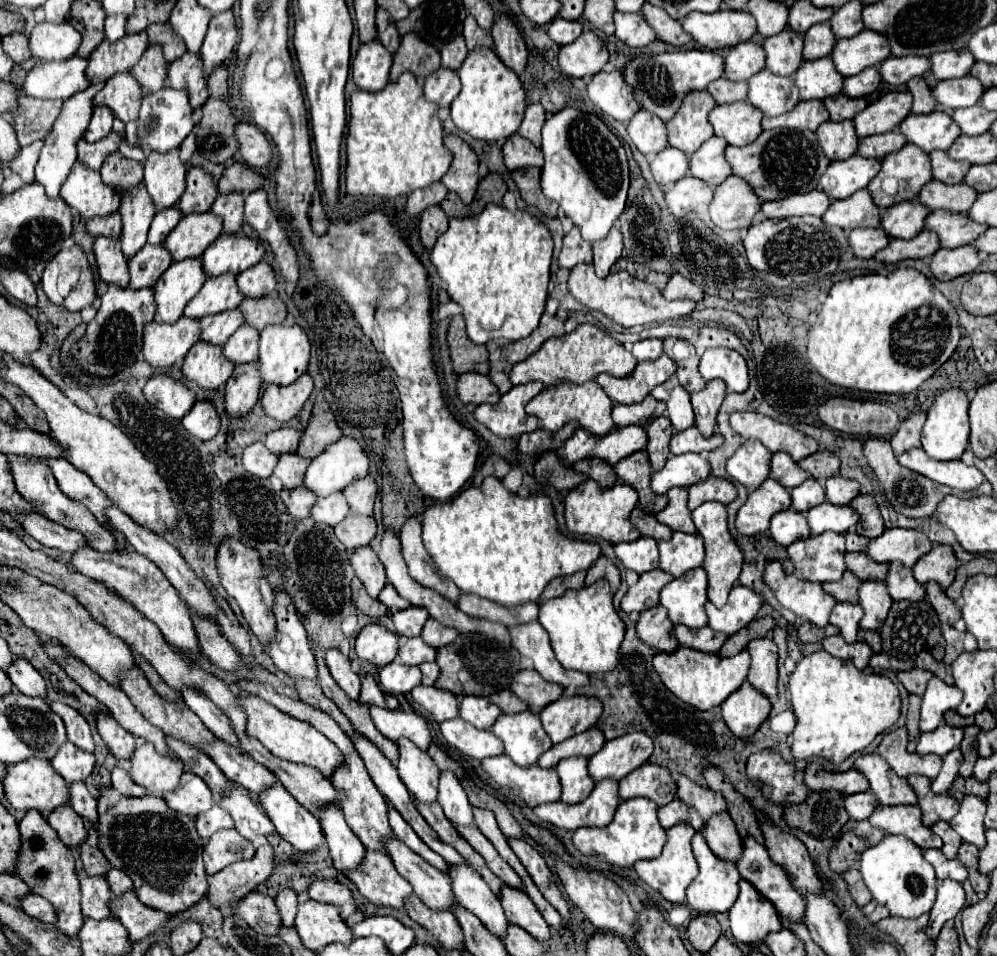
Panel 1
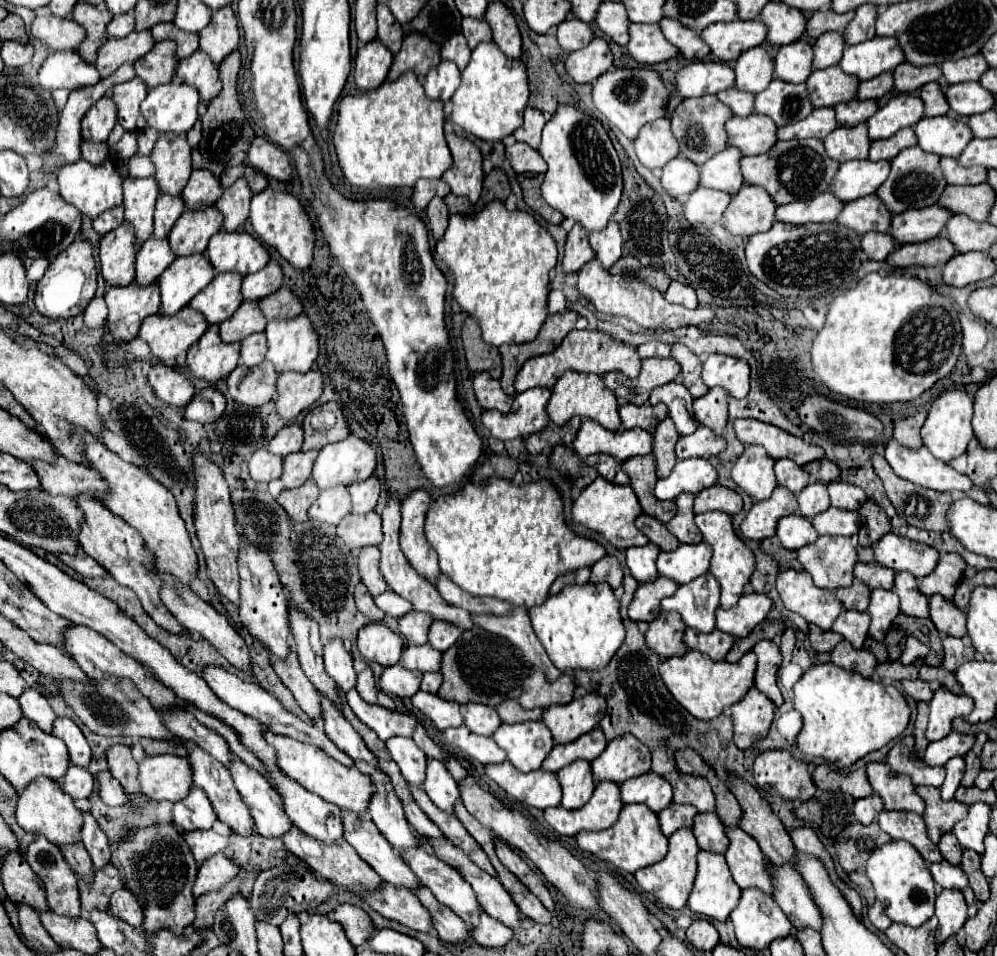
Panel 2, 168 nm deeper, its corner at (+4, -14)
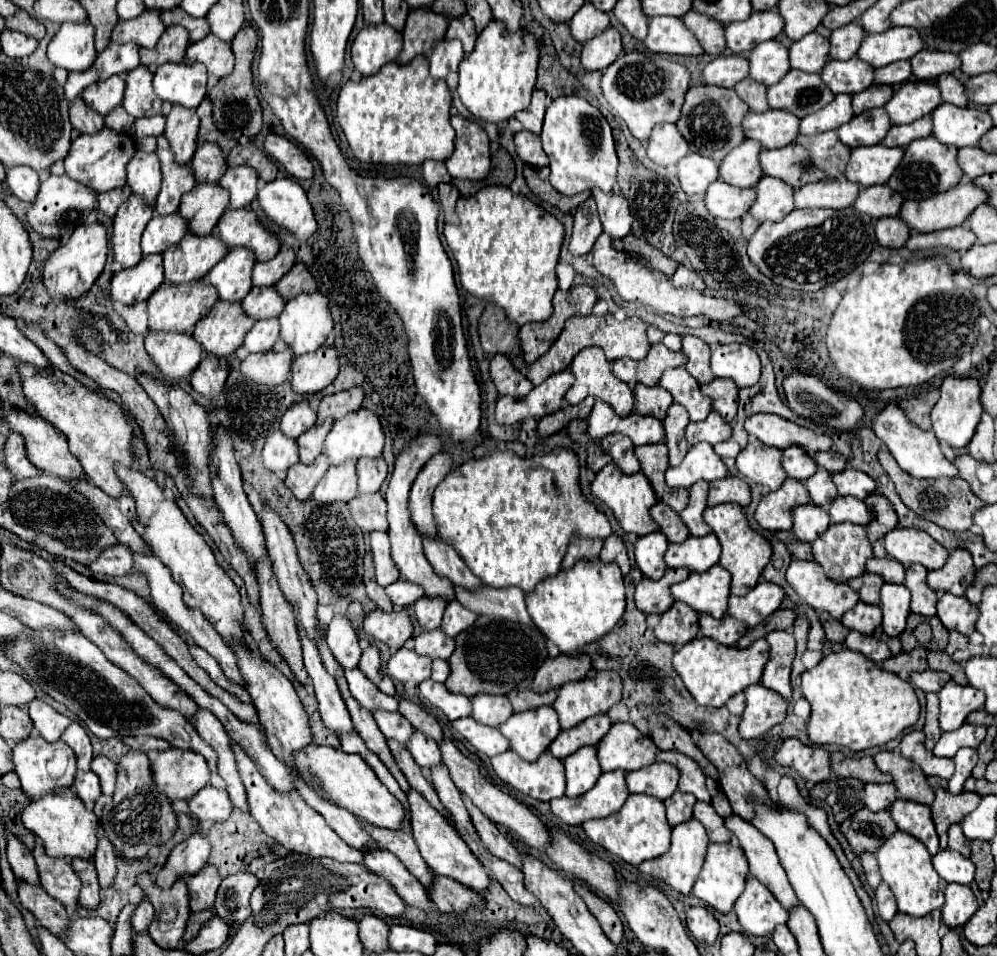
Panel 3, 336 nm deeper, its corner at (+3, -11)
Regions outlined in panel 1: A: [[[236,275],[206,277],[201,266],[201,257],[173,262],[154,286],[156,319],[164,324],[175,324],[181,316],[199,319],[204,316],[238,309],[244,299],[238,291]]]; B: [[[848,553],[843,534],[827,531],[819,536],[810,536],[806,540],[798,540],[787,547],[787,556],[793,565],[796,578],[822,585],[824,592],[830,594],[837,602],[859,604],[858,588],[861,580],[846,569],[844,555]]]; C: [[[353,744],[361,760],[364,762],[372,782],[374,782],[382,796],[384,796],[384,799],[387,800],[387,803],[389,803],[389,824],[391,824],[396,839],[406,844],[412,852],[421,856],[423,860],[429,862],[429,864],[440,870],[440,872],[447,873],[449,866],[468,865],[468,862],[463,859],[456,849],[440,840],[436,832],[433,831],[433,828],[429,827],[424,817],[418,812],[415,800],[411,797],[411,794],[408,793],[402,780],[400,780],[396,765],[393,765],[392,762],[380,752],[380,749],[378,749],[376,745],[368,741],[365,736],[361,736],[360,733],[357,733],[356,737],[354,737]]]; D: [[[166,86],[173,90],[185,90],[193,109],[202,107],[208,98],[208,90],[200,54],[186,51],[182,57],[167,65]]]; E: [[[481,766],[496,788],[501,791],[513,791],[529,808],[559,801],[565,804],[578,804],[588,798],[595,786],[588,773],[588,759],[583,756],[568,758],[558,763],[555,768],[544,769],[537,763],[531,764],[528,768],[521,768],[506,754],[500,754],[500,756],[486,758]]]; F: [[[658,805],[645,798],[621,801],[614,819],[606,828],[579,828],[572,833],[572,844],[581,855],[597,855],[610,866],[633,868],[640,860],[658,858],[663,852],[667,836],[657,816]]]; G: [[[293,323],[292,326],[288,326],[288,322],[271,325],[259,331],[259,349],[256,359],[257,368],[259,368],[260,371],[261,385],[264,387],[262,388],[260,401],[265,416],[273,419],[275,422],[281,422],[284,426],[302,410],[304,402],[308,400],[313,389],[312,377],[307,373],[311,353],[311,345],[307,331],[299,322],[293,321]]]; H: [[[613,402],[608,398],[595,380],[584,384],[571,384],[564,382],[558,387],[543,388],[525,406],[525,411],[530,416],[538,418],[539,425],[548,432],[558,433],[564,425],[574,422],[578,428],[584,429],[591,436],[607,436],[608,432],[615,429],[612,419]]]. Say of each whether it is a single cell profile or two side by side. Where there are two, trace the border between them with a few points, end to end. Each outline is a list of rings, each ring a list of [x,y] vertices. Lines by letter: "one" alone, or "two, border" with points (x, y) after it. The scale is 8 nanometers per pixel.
A: two, border (207, 277), (195, 296), (183, 307), (183, 314)
B: two, border (846, 569), (838, 579), (824, 581), (821, 584)
C: two, border (388, 805), (391, 805), (412, 830), (449, 865)
D: one
E: two, border (555, 768), (560, 783), (560, 800)
F: one
G: two, border (306, 373), (302, 373), (286, 385), (269, 384), (263, 386)
H: one

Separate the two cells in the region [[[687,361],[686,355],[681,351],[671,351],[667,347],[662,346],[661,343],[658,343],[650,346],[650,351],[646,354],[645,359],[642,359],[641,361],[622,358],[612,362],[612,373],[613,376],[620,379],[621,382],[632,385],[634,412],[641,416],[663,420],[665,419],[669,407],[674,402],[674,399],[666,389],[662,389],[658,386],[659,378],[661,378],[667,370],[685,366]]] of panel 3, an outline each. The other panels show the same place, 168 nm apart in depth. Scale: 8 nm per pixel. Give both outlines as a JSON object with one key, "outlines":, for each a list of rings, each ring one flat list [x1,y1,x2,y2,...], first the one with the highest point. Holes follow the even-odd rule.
{"outlines":[[[658,343,650,346,650,351,641,361,622,358,612,362,612,373,621,382,653,387,658,385,659,378,665,371,685,366,687,361,681,351,671,351]],[[632,385,634,395,634,412,638,415,665,419,669,407,674,402,673,397,666,389,655,385,653,387]]]}

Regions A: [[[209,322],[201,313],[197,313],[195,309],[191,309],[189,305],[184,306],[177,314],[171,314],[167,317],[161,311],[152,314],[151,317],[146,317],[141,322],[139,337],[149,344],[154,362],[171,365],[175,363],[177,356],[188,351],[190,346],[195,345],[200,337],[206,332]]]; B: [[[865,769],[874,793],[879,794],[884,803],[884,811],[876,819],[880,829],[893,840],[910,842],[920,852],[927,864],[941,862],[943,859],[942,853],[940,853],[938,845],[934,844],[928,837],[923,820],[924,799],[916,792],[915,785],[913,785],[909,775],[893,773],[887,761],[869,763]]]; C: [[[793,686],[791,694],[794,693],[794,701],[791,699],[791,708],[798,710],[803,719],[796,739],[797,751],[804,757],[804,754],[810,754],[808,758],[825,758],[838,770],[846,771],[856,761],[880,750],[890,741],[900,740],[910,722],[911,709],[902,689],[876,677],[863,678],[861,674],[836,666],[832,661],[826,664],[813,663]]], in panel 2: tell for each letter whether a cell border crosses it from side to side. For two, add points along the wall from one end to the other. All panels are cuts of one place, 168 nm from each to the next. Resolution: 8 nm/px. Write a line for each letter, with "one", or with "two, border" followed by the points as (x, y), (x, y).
A: one
B: two, border (884, 809), (906, 810), (922, 815)
C: one

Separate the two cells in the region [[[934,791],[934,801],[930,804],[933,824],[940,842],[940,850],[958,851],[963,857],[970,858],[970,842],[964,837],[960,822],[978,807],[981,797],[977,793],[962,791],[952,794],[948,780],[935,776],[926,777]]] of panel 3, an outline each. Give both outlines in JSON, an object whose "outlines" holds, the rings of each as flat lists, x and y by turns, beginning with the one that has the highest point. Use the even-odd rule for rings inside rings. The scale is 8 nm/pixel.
{"outlines":[[[935,776,926,777,928,785,934,791,934,801,930,804,933,824,940,842,940,850,948,849,949,826,960,824,965,815,978,807,981,797,977,793,962,791,952,794,948,788,948,780]],[[960,824,949,826,948,850,958,851,963,857,970,858,970,842,964,837]]]}

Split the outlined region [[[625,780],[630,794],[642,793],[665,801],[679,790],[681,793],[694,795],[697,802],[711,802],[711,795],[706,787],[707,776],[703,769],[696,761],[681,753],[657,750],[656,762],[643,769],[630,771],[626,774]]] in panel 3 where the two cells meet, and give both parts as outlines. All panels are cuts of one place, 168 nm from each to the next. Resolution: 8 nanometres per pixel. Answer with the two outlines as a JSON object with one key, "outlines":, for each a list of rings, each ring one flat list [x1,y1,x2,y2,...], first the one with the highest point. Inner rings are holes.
{"outlines":[[[657,750,656,761,670,763,677,767,680,779,678,790,694,795,697,802,711,802,711,795,706,787,707,776,700,765,681,753]],[[656,761,647,767,626,774,627,790,630,794,642,793,665,801,678,791,680,774,674,765]]]}

